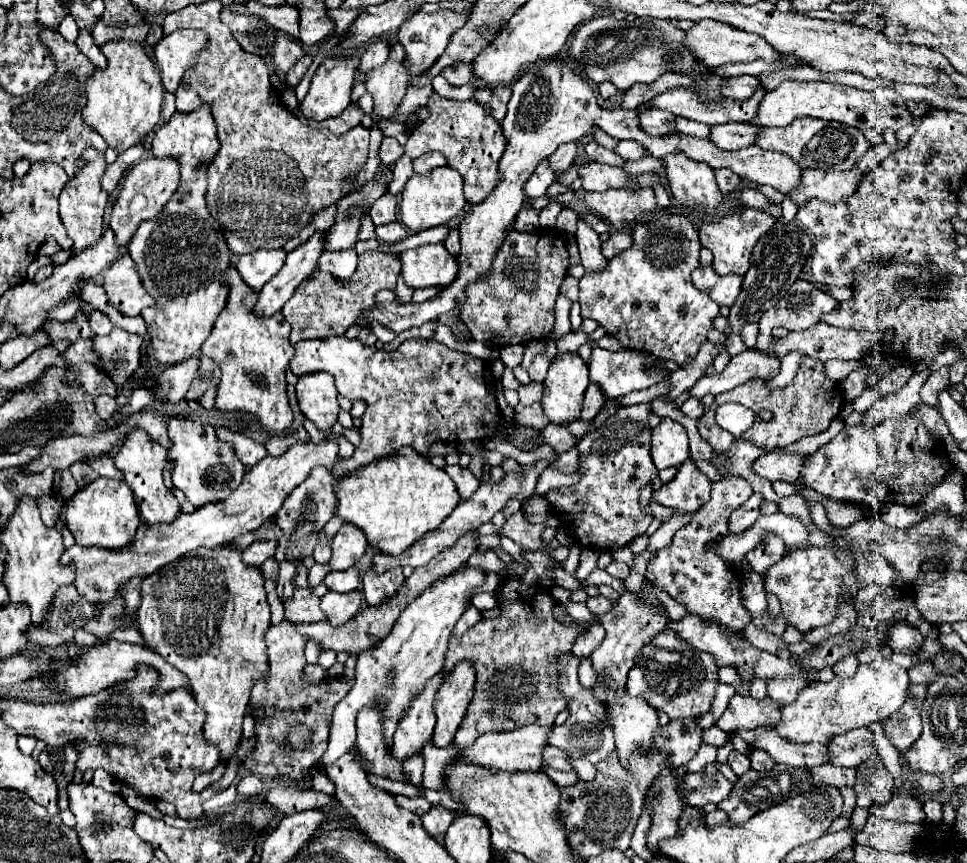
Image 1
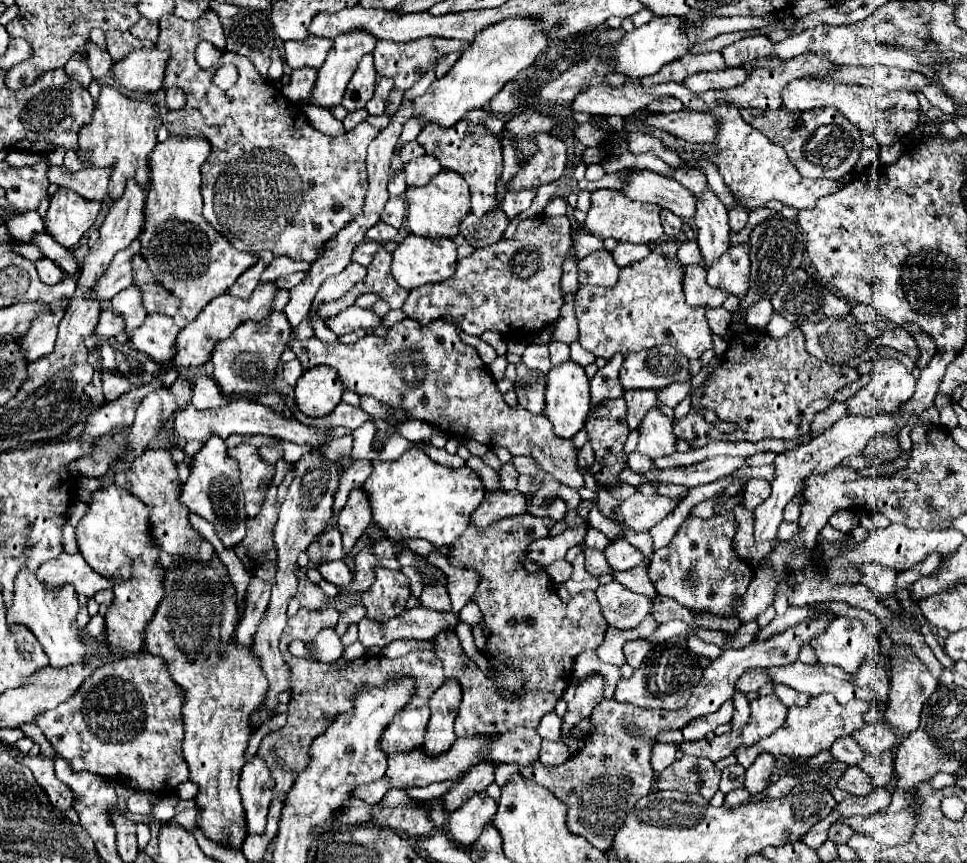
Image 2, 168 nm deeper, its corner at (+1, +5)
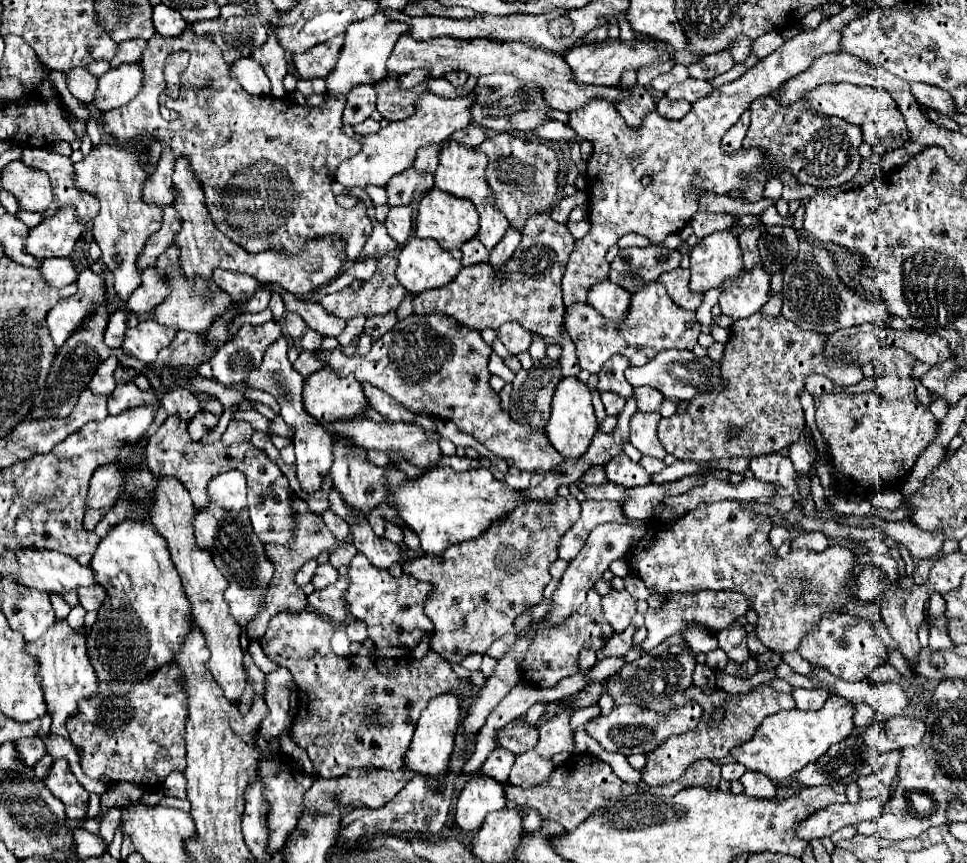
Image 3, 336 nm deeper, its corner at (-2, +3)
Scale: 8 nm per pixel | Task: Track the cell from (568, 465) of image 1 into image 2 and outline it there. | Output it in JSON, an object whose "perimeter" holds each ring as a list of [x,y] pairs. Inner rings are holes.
{"perimeter":[[[586,443],[584,447],[580,447],[580,455],[578,455],[578,465],[582,467],[582,469],[590,469],[592,465],[594,465],[594,451],[592,451],[592,447],[590,447],[590,443]]]}

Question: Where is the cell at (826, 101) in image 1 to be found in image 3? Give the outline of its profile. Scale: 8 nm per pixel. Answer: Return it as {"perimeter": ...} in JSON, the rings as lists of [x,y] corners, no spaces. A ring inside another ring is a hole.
{"perimeter":[[[823,83],[811,91],[807,91],[805,101],[821,115],[837,115],[849,123],[855,123],[863,129],[865,141],[873,145],[885,145],[887,149],[901,147],[909,139],[909,129],[905,125],[905,117],[901,115],[897,103],[889,95],[889,91],[875,87],[857,87],[851,83]]]}

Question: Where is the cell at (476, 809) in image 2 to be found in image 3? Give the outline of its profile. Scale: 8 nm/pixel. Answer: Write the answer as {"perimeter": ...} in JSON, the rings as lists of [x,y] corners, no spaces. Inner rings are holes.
{"perimeter":[[[475,775],[461,791],[455,809],[455,821],[463,831],[477,831],[485,821],[485,815],[505,807],[503,785]]]}

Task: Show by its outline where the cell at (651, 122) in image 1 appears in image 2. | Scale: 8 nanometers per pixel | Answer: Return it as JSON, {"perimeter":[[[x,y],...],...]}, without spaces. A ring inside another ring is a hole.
{"perimeter":[[[664,97],[664,99],[656,99],[646,109],[656,111],[656,113],[674,113],[674,111],[682,111],[682,103],[678,99],[674,99],[674,97]]]}

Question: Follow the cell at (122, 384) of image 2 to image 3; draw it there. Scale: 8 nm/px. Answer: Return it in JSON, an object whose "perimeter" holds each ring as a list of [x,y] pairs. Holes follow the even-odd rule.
{"perimeter":[[[117,383],[115,391],[107,399],[107,409],[109,413],[121,413],[129,409],[129,405],[139,405],[141,401],[149,401],[149,393],[153,391],[141,391],[133,383]]]}

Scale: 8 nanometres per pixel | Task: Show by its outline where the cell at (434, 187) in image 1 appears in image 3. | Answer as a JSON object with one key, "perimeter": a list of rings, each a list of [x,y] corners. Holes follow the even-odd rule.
{"perimeter":[[[433,187],[419,203],[417,209],[417,221],[415,221],[415,233],[417,237],[431,237],[435,239],[443,249],[459,249],[465,241],[473,239],[479,229],[479,213],[469,203],[469,199],[455,197],[451,193],[445,193],[437,187]]]}

